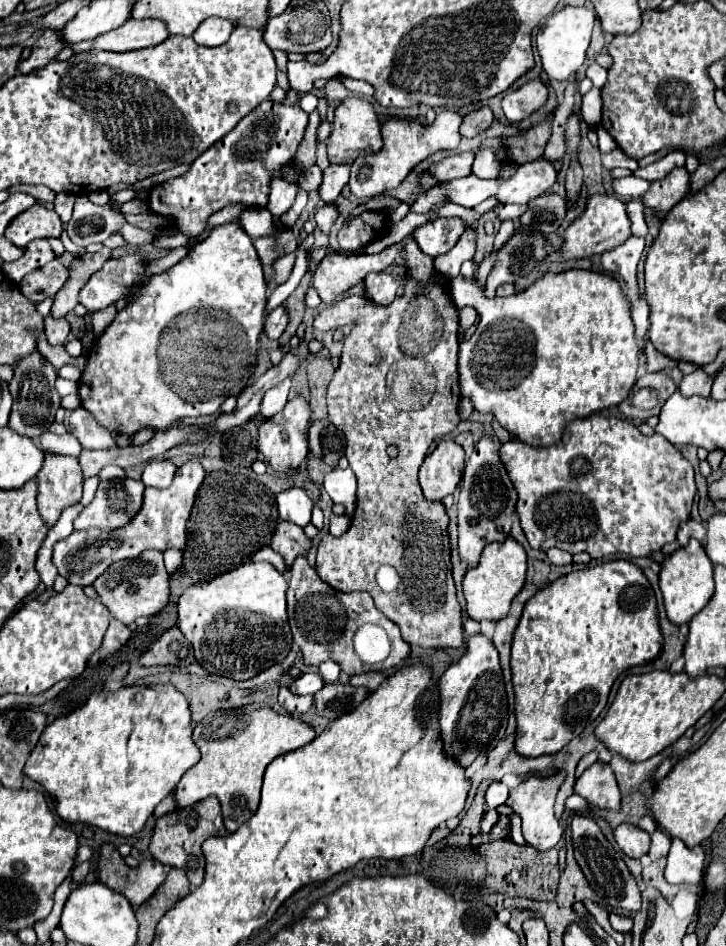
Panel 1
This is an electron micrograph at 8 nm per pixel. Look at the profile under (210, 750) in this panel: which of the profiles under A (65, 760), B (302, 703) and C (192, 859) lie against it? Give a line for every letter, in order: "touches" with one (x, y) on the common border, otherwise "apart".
A: touches (194, 763)
B: touches (290, 714)
C: touches (205, 798)

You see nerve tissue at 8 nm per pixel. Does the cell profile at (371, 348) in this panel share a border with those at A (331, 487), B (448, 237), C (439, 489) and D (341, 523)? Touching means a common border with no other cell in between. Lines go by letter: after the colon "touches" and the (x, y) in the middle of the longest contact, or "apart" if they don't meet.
A: touches (355, 490)
B: touches (420, 248)
C: touches (420, 483)
D: touches (343, 532)

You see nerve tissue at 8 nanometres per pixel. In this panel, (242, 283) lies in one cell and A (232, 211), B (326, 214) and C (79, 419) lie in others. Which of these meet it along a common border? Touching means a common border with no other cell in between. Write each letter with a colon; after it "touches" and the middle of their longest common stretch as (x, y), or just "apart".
A: touches (221, 224)
B: apart
C: touches (98, 421)

